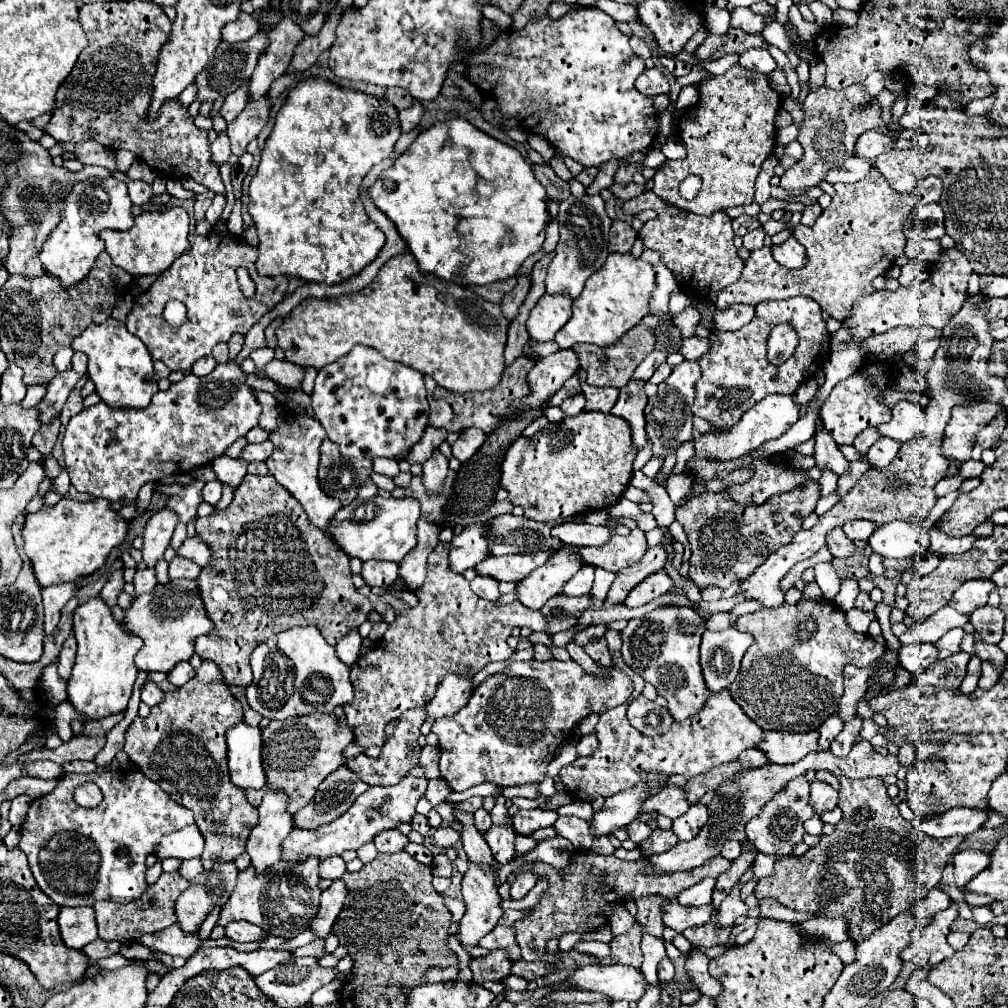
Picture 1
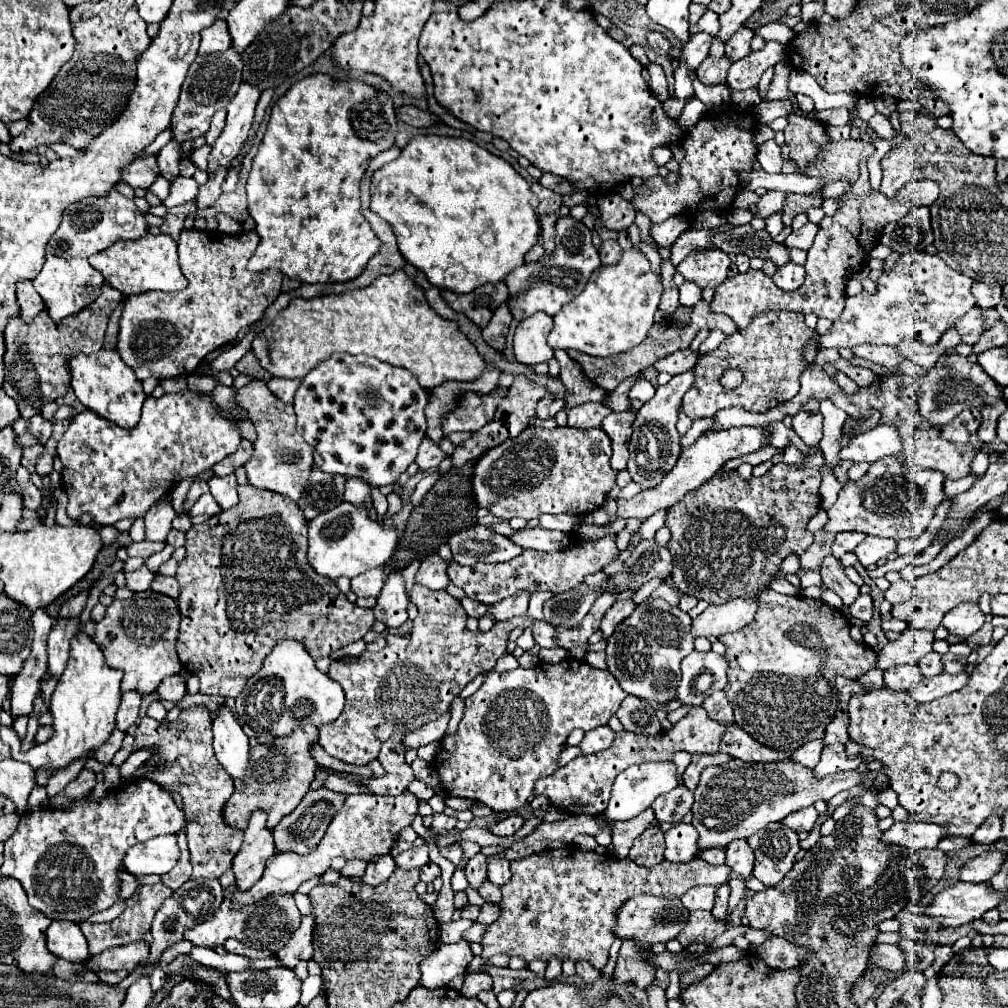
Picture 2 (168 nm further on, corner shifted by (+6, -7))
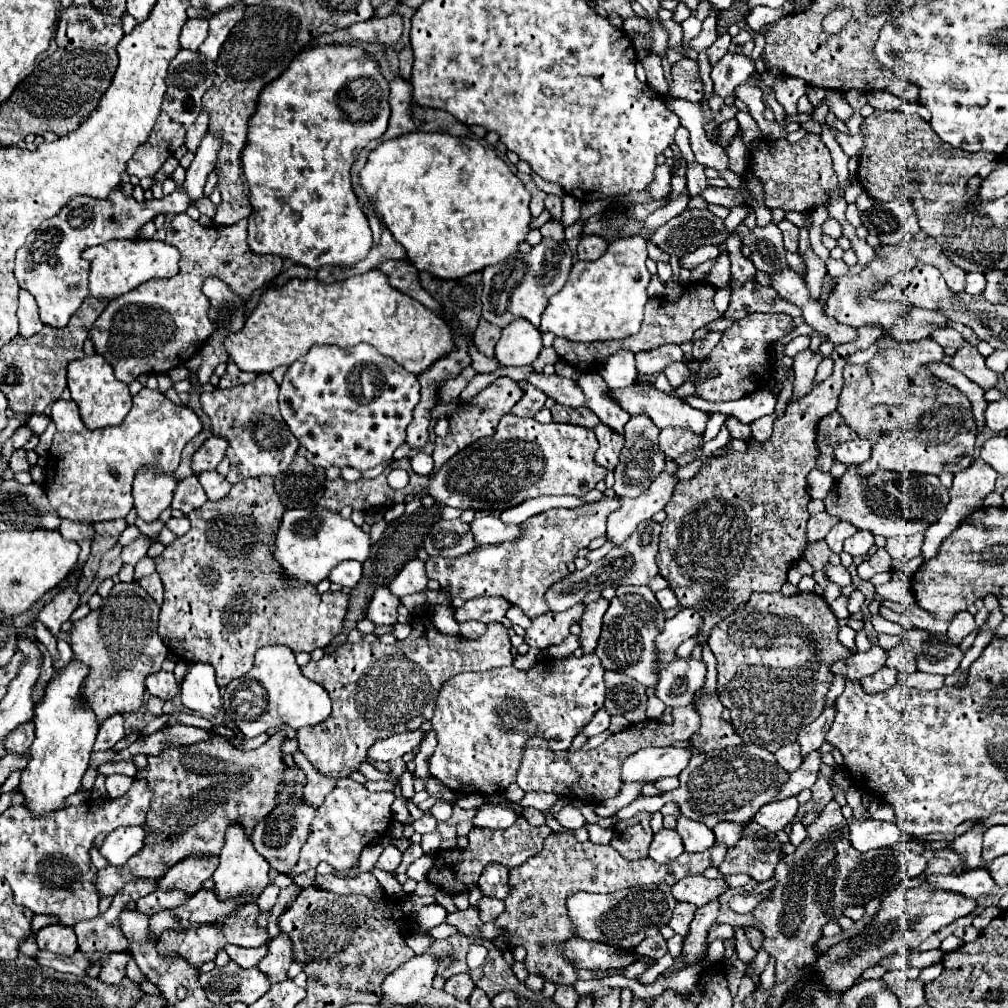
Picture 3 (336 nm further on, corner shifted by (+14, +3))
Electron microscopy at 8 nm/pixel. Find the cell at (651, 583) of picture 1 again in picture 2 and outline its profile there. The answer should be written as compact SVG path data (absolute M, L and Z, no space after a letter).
M632 599L616 601L616 603L612 605L612 609L604 615L602 625L600 625L600 629L602 629L602 633L604 633L604 639L608 639L608 637L612 635L612 631L614 631L626 617L632 615L632 611L634 611L636 607L638 607L638 605L636 605Z

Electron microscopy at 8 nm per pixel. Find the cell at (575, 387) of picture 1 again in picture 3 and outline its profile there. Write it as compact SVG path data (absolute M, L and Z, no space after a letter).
M522 381L520 383L520 389L524 391L524 395L522 395L522 399L512 407L512 415L516 415L516 417L534 417L542 407L544 407L544 403L546 403L546 393L544 391L540 391L540 389L536 389L534 385L530 385L530 383L526 383L526 381Z

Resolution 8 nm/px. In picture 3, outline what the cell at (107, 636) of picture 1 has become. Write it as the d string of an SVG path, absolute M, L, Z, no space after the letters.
M70 661L66 669L62 669L62 673L48 683L42 703L34 709L36 739L28 751L30 763L22 771L18 785L18 791L24 795L22 805L34 819L64 809L66 797L80 789L80 779L88 767L98 723L90 707L78 701L78 691L86 679L86 673L86 665L80 661Z

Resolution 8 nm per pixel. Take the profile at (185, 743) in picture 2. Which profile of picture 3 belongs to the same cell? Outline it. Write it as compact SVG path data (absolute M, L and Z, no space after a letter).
M190 857L186 861L180 861L174 865L174 869L168 869L162 883L158 883L158 891L168 889L180 889L188 895L194 895L202 889L202 883L212 877L214 869L218 867L218 857Z

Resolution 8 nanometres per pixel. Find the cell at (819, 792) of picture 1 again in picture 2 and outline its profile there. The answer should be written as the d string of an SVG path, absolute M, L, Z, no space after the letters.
M810 805L810 807L804 807L802 811L794 811L782 823L786 823L794 831L812 831L816 821L818 821L818 817L820 817L818 811Z

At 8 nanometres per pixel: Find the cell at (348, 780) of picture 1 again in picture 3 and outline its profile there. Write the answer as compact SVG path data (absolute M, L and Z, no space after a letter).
M290 799L288 803L284 805L278 805L270 817L266 817L266 821L260 821L250 837L254 849L266 857L266 861L270 863L270 867L276 871L276 873L284 873L284 875L290 875L292 867L296 865L298 861L298 853L302 849L302 845L306 843L308 839L308 827L310 827L310 821L314 819L314 809L308 807L302 799Z

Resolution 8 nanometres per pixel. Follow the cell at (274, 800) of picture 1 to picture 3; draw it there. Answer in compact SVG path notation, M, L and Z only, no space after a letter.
M230 825L224 835L224 847L220 851L220 865L212 875L214 879L214 893L220 901L236 899L236 909L224 917L216 919L216 929L222 929L224 921L234 915L238 909L242 909L248 903L254 903L262 889L270 885L270 865L266 865L266 859L256 853L254 845L250 845L250 839L244 835L244 829L240 825Z

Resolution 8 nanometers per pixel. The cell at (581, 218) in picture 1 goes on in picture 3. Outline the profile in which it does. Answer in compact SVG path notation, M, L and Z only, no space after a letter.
M542 239L542 243L532 247L528 255L514 255L502 263L486 267L482 271L482 317L500 329L510 325L514 319L526 319L538 329L540 315L546 309L548 299L558 293L568 279L572 259L574 253L568 247Z

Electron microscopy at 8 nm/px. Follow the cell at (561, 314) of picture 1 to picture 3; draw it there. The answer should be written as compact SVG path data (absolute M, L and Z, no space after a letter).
M518 319L502 331L502 337L494 349L494 357L504 367L520 367L534 363L540 349L540 331L534 329L528 321Z

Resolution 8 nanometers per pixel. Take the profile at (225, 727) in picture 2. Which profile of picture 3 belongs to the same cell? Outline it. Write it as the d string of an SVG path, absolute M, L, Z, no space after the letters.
M190 663L188 671L180 683L182 705L200 713L216 715L222 699L220 689L214 679L214 667L210 663Z

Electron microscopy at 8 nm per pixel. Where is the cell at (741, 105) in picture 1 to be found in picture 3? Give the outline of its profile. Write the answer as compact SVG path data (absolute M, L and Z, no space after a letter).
M665 164L656 166L656 173L654 173L654 181L650 183L648 191L652 193L654 199L666 197L671 190L672 173L670 169L665 169Z

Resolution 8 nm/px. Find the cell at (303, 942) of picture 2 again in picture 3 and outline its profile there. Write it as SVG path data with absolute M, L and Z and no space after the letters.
M282 933L268 943L268 955L258 963L260 973L264 973L270 981L270 985L286 981L286 971L292 965L292 945L288 937L282 937Z

